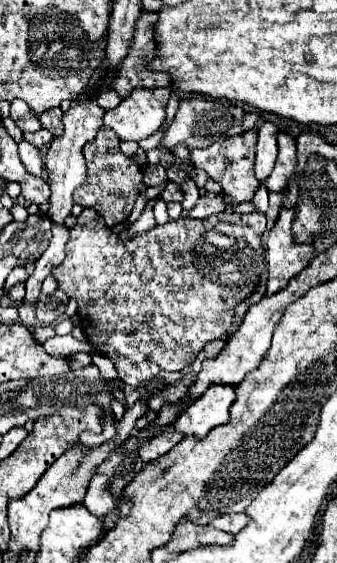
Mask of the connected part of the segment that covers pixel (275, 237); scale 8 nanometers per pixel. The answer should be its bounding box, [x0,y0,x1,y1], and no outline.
[266,210,314,296]

